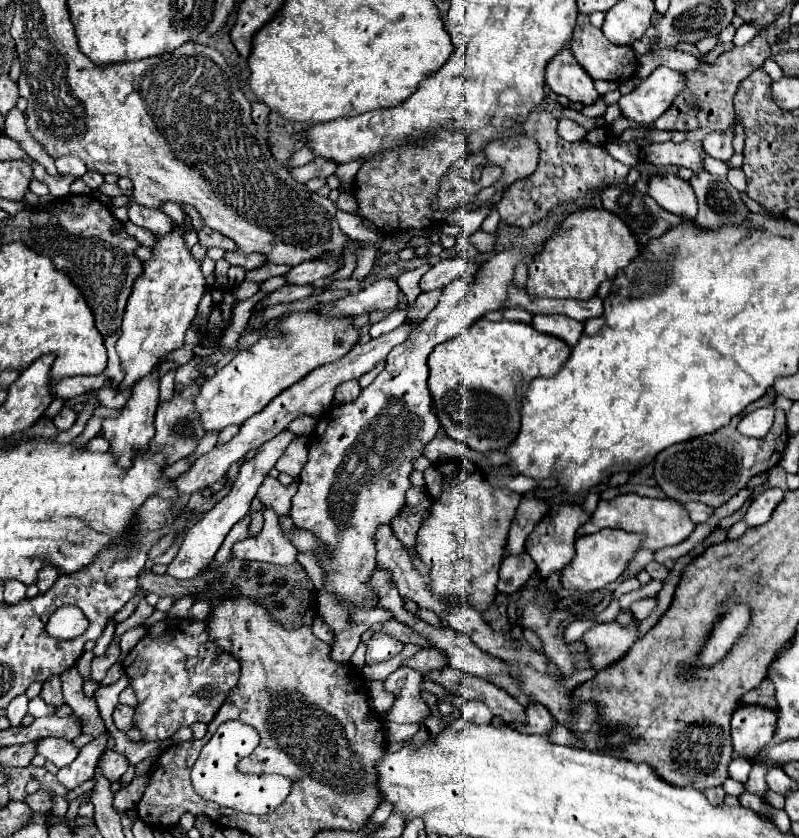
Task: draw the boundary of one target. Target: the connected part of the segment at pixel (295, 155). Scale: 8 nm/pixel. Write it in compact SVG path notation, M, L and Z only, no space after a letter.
M300 146L300 148L296 148L296 150L290 154L288 164L284 164L284 166L286 166L286 168L290 168L290 166L296 168L296 166L304 166L304 164L308 164L310 160L314 160L310 148L308 148L308 146Z

